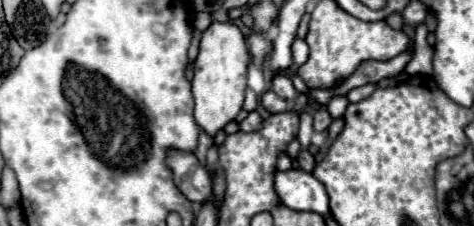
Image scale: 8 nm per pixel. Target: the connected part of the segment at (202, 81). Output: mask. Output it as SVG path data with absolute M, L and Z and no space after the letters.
M211 23L203 31L199 55L193 63L193 97L195 97L195 121L199 129L215 137L223 127L239 115L243 107L243 93L247 87L245 71L249 63L249 51L245 49L245 37L233 23Z

